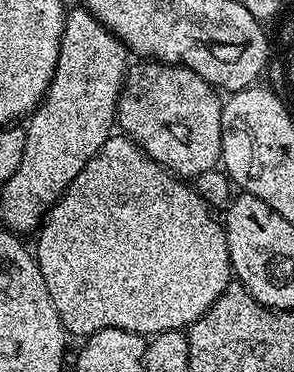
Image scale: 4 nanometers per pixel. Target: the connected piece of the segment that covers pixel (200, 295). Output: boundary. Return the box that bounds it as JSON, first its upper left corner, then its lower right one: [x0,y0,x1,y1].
[34,135,234,339]

